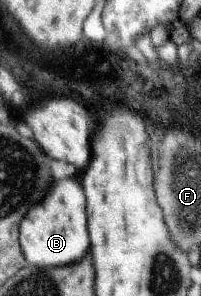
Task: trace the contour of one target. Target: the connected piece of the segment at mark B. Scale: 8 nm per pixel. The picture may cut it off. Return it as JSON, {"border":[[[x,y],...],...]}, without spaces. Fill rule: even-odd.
{"border":[[[76,177],[62,179],[50,187],[50,195],[30,209],[21,225],[21,247],[29,265],[42,269],[72,265],[80,261],[90,249],[90,231],[88,231],[88,205],[84,187]]]}

